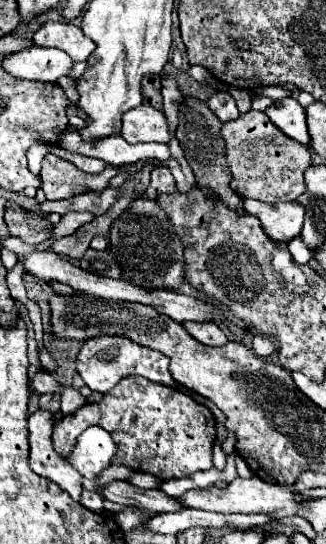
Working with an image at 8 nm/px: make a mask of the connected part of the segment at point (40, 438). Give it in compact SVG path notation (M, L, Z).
M37 410L29 416L29 444L31 444L31 470L41 474L43 478L57 482L69 496L79 502L81 500L81 476L67 466L67 462L53 450L51 434L57 424L55 412Z

